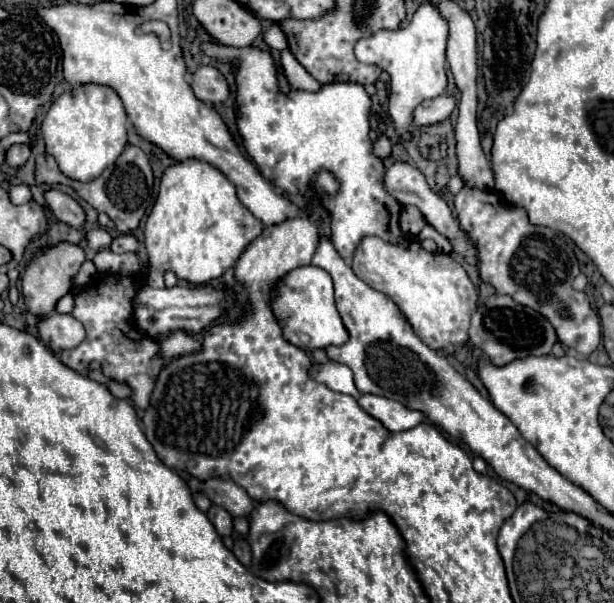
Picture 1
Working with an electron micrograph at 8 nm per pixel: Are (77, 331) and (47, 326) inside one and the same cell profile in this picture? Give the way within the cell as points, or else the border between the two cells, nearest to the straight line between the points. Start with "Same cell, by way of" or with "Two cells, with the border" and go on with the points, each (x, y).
Same cell, by way of (63, 321)

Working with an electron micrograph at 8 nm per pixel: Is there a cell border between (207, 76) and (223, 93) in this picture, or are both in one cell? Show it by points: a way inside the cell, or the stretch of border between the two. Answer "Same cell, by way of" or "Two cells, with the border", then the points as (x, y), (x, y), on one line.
Same cell, by way of (216, 85)

